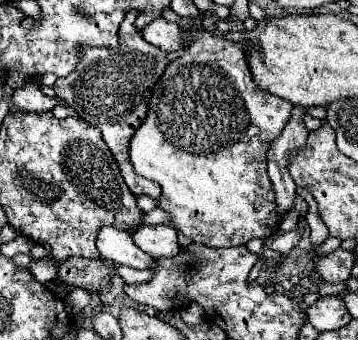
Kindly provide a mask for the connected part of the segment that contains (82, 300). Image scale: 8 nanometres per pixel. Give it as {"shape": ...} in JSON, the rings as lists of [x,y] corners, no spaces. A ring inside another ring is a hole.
{"shape":[[[73,289],[65,299],[65,311],[69,315],[77,315],[91,301],[91,293],[87,289]]]}

